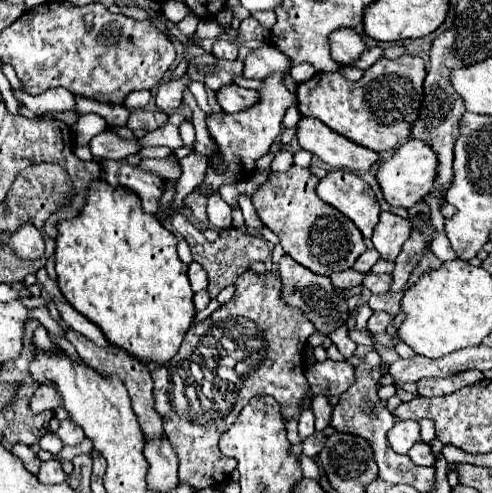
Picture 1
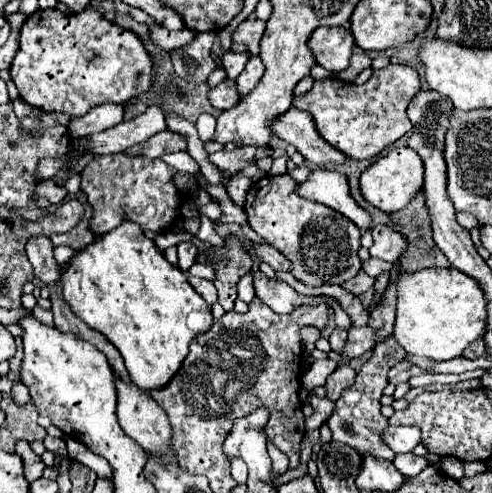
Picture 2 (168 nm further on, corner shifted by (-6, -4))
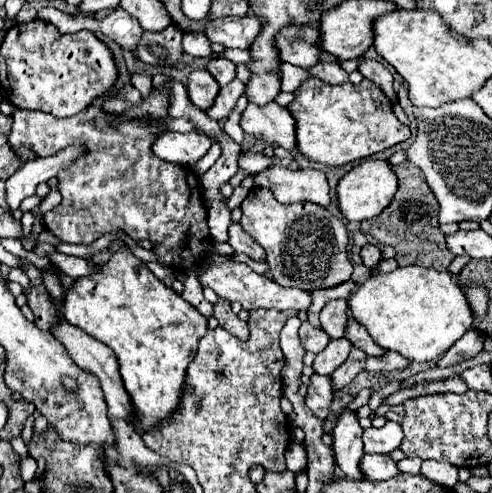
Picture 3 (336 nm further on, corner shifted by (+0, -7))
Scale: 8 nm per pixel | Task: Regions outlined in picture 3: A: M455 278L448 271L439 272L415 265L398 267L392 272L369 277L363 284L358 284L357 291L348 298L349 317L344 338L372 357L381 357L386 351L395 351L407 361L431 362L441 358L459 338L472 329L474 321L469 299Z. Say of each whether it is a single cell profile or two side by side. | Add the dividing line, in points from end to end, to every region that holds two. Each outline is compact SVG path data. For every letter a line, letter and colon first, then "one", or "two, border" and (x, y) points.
A: two, border (349, 316), (363, 325), (372, 339), (385, 351)

